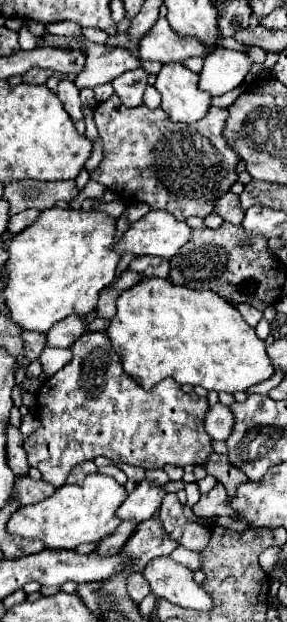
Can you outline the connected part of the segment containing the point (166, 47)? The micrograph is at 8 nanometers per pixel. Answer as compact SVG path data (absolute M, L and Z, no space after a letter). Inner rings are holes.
M161 17L155 25L155 31L149 31L141 41L139 41L139 55L143 59L159 61L159 63L169 63L169 61L179 61L183 63L185 59L199 55L207 57L215 49L203 49L195 37L179 37L171 29L171 25Z

